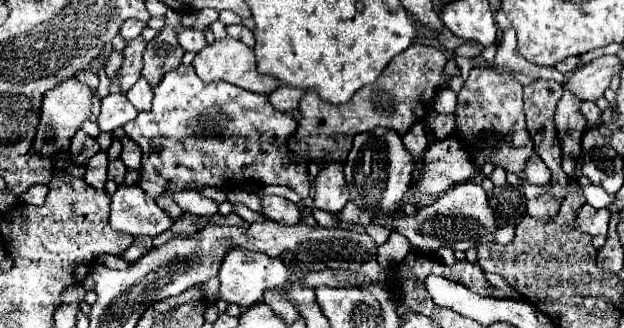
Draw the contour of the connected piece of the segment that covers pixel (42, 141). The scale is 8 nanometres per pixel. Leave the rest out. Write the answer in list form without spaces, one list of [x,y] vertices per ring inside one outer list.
[[[70,77],[62,81],[58,87],[46,91],[40,107],[40,125],[34,137],[36,153],[48,157],[58,151],[68,151],[74,133],[92,115],[92,97],[92,89],[86,83],[80,83],[76,77]]]

